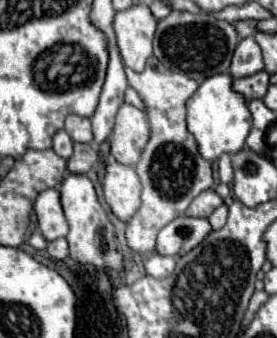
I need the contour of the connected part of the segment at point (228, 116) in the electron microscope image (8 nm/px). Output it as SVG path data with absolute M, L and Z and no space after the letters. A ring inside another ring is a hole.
M215 74L207 78L187 102L187 128L199 144L203 158L215 162L223 152L235 154L245 146L245 138L251 130L251 112L243 94L233 90L231 74Z

